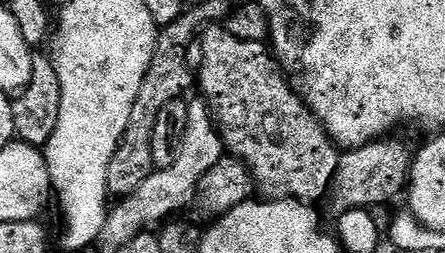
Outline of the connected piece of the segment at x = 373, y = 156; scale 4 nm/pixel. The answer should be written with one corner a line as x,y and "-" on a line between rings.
391,139
370,141
368,145
362,145
360,149
348,149
340,156
339,169
331,181
329,190
329,202
331,201
336,214
344,213
350,209
367,209
375,207
371,205
383,205
386,201
393,200
398,193
400,196
406,190
407,178
411,175
412,150
407,150
407,145
403,141
389,140

